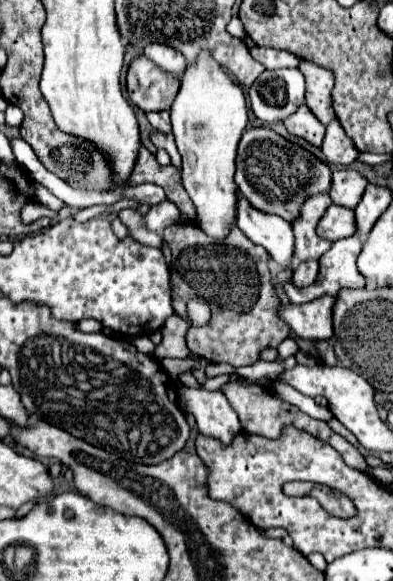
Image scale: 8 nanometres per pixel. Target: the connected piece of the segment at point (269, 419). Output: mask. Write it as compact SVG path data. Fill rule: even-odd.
M226 383L226 385L222 387L222 391L226 393L226 397L228 397L232 409L238 413L244 431L248 431L248 433L256 433L256 435L262 435L262 437L268 437L268 439L276 439L276 437L280 435L280 431L282 431L284 425L294 425L294 427L298 427L298 429L306 429L308 433L312 433L312 435L324 439L326 443L330 443L330 445L332 445L332 447L344 457L346 465L350 465L350 467L354 467L354 469L358 469L358 471L364 471L364 473L370 471L370 465L368 465L366 459L358 453L356 447L352 447L344 437L336 435L336 433L334 433L324 421L312 419L310 415L302 413L302 411L296 409L294 405L290 405L290 403L280 401L278 397L274 397L274 393L272 393L270 387L258 387L258 385L254 385L254 387L246 387L246 385L238 385L238 383Z

